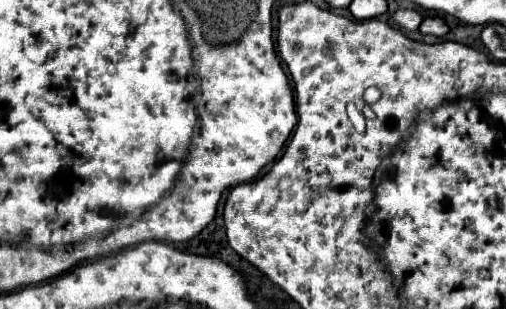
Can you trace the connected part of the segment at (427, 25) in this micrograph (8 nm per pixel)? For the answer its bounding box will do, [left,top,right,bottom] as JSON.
[420,18,448,36]

